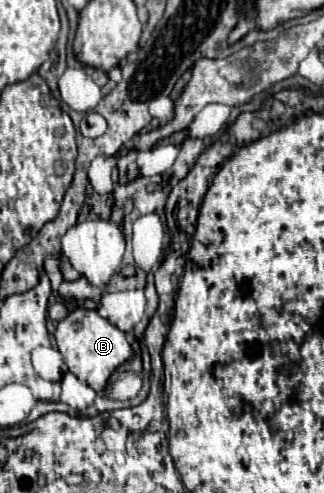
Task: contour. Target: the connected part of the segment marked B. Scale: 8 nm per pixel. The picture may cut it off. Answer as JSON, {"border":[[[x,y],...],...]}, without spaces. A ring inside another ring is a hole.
{"border":[[[76,309],[74,313],[70,313],[66,319],[62,319],[56,325],[54,337],[56,337],[58,349],[64,357],[64,363],[68,365],[70,373],[74,373],[82,383],[90,385],[94,391],[102,391],[106,387],[108,377],[112,375],[112,371],[134,355],[130,343],[126,341],[126,335],[116,325],[112,325],[108,319],[100,317],[98,311]],[[72,319],[82,321],[80,331],[72,329]]]}

